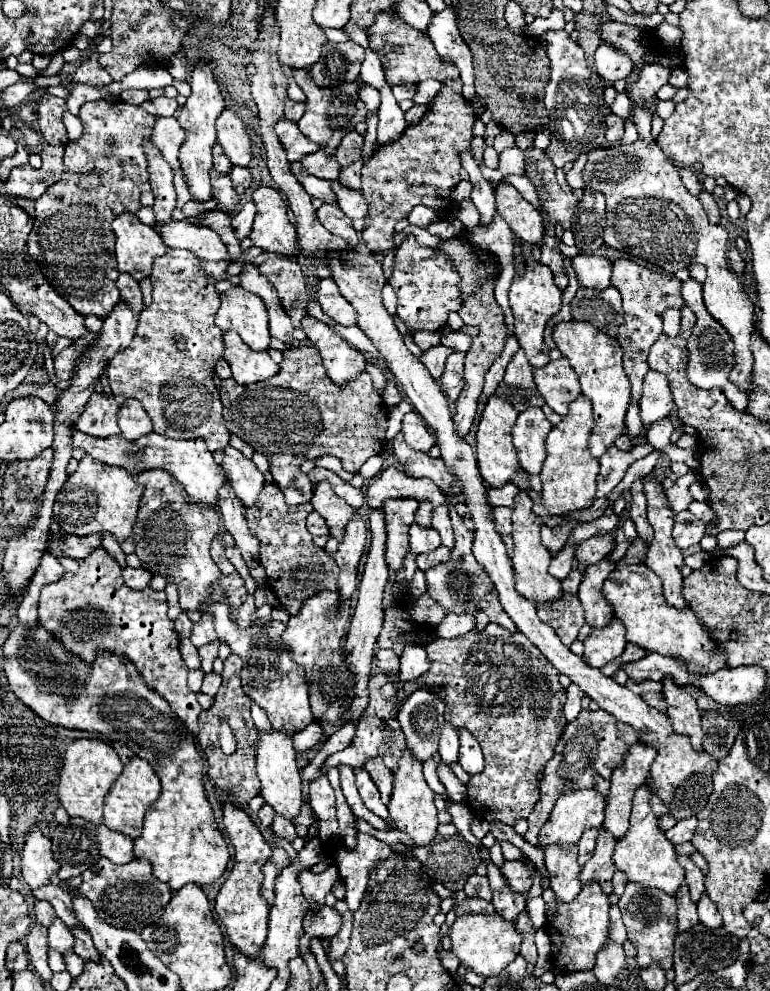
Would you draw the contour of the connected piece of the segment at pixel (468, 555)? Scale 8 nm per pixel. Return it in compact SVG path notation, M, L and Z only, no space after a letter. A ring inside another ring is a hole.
M449 509L449 511L451 511L451 521L453 521L453 529L455 529L455 549L451 551L451 559L447 563L441 563L425 573L427 575L427 593L437 603L441 603L447 613L473 613L477 619L477 631L481 631L481 629L485 629L489 619L477 611L477 601L483 595L487 595L489 591L493 591L495 587L493 587L489 575L485 575L485 569L475 561L475 555L471 551L473 533L465 527L461 515L457 515L455 509Z

